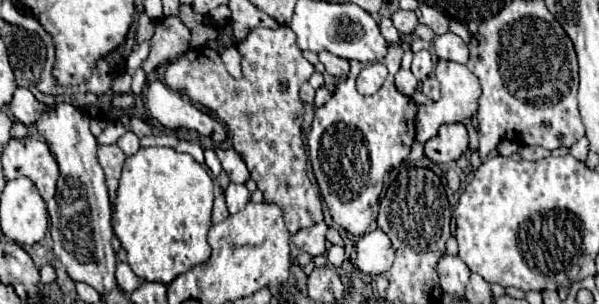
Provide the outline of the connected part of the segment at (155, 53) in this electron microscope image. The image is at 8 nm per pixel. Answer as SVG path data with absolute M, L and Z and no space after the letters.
M161 17L155 21L155 35L151 37L149 57L143 63L143 71L151 73L165 61L173 61L183 55L189 47L189 29L179 17Z

